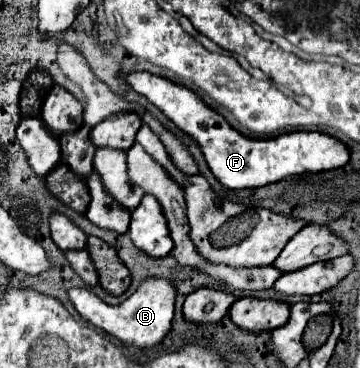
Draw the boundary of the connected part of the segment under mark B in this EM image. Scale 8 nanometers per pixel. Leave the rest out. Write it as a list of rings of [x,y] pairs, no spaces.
[[[146,279],[134,295],[130,295],[124,303],[120,305],[108,305],[102,299],[98,299],[94,293],[90,293],[88,289],[68,289],[66,291],[72,305],[76,307],[76,311],[80,313],[82,319],[86,319],[88,323],[92,323],[98,329],[104,329],[106,333],[118,337],[124,345],[132,345],[132,347],[140,347],[140,349],[148,349],[158,345],[170,331],[172,327],[172,317],[174,317],[174,291],[172,291],[172,283],[164,281],[164,279]]]

